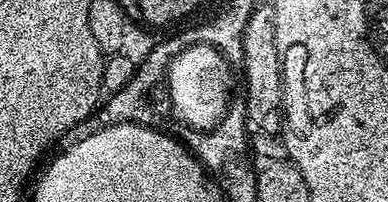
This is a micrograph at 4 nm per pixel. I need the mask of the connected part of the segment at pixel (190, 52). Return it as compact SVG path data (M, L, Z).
M203 41L181 48L174 56L167 73L166 93L171 114L181 126L204 130L215 128L221 111L214 107L224 107L230 97L230 72L232 66L221 51Z

